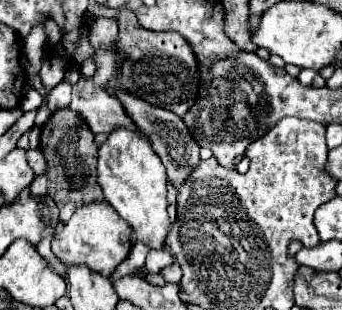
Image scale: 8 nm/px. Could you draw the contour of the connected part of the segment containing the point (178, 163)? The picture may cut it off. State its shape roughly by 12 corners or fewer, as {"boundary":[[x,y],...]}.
{"boundary":[[114,91],[180,187],[200,147],[172,111]]}

